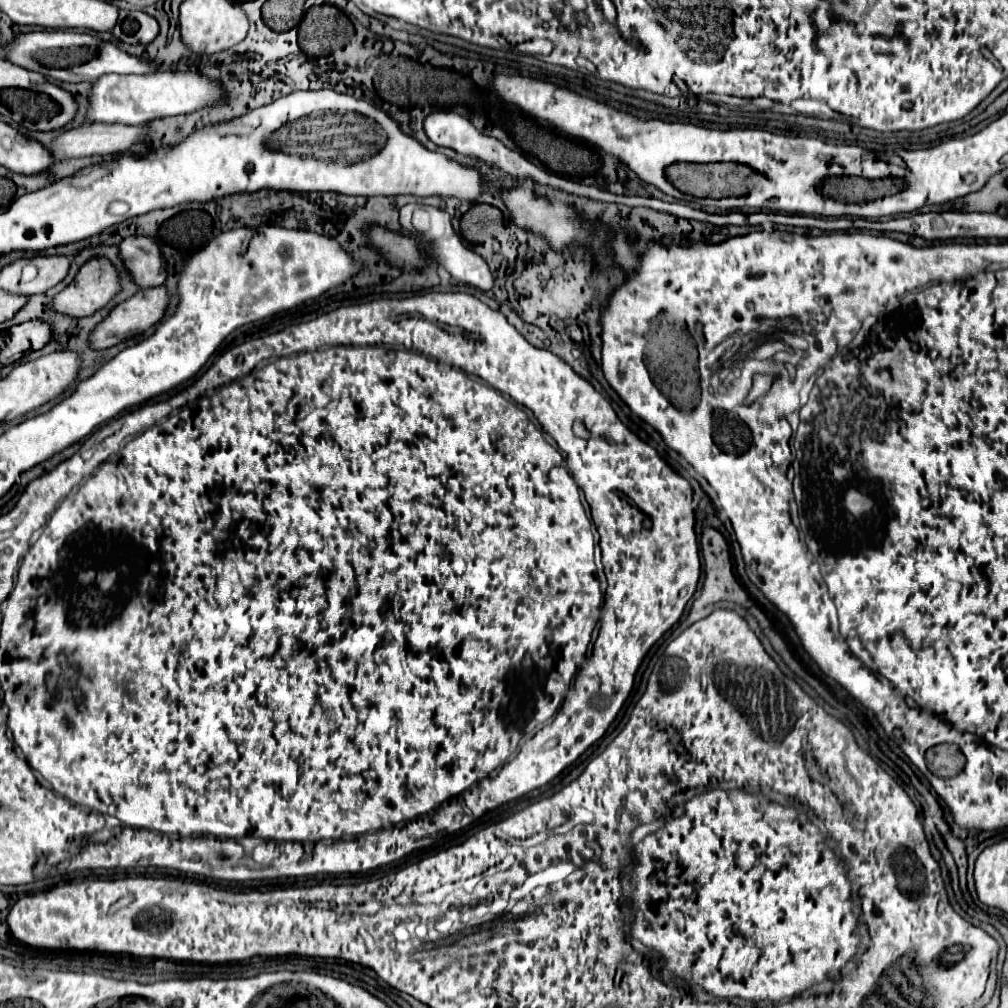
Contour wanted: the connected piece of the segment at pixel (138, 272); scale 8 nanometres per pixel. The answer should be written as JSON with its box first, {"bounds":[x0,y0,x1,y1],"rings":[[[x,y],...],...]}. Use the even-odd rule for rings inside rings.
{"bounds":[119,236,165,288],"rings":[[[131,236],[119,244],[119,258],[129,270],[133,282],[141,288],[157,288],[165,282],[165,262],[159,244],[147,236]]]}

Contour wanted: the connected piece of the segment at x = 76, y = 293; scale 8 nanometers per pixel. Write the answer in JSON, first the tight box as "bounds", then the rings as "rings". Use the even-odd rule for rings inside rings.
{"bounds":[49,258,119,318],"rings":[[[91,258],[81,266],[75,280],[53,298],[49,308],[71,318],[85,318],[101,310],[117,292],[119,280],[111,262]]]}

